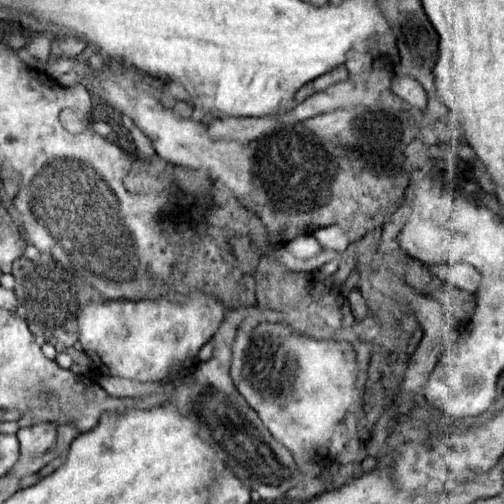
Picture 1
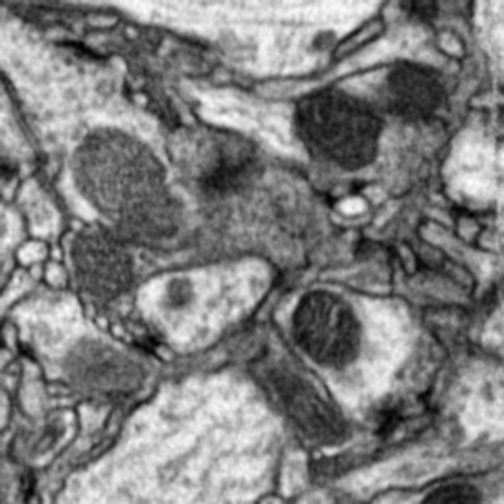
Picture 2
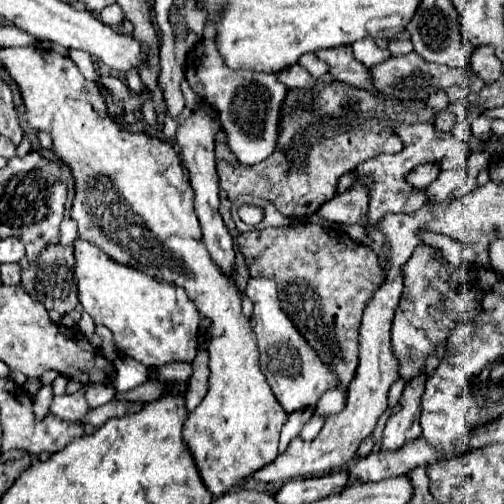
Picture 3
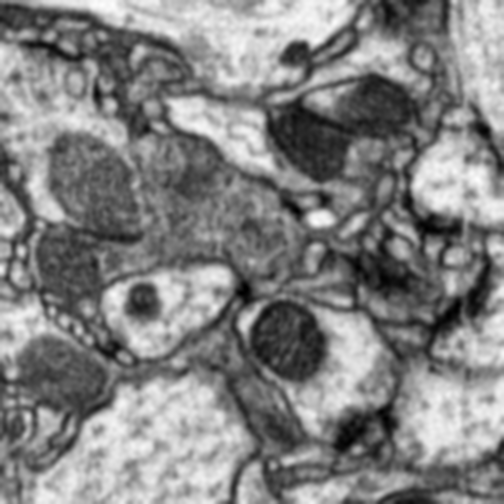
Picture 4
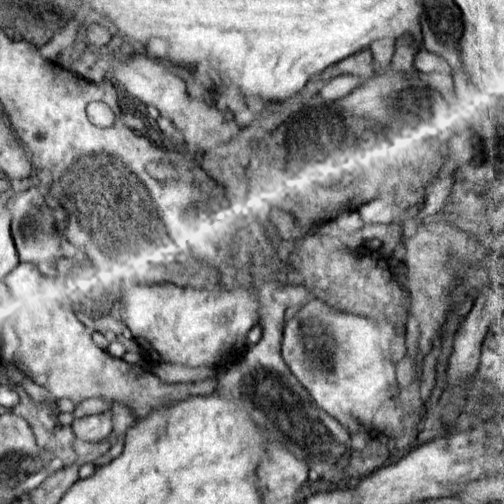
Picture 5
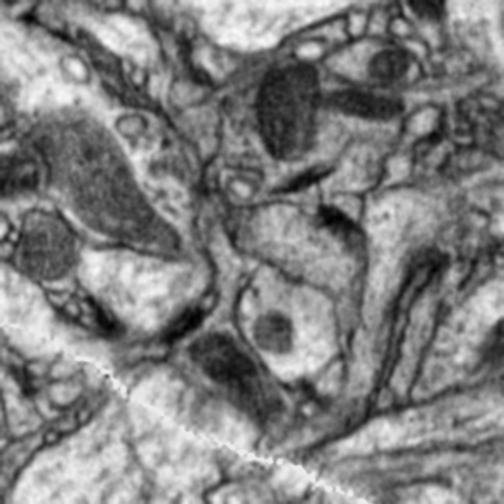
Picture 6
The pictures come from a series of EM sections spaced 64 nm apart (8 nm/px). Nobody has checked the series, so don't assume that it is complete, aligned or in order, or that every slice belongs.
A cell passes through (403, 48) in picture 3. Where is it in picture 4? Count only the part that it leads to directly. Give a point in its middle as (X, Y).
(423, 56)

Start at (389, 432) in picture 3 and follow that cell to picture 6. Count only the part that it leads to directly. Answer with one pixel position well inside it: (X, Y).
(419, 334)

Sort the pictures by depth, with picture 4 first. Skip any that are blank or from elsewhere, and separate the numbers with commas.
4, 2, 1, 5, 6, 3

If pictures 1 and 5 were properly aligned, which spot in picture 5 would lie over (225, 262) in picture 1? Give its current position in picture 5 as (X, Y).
(270, 242)

